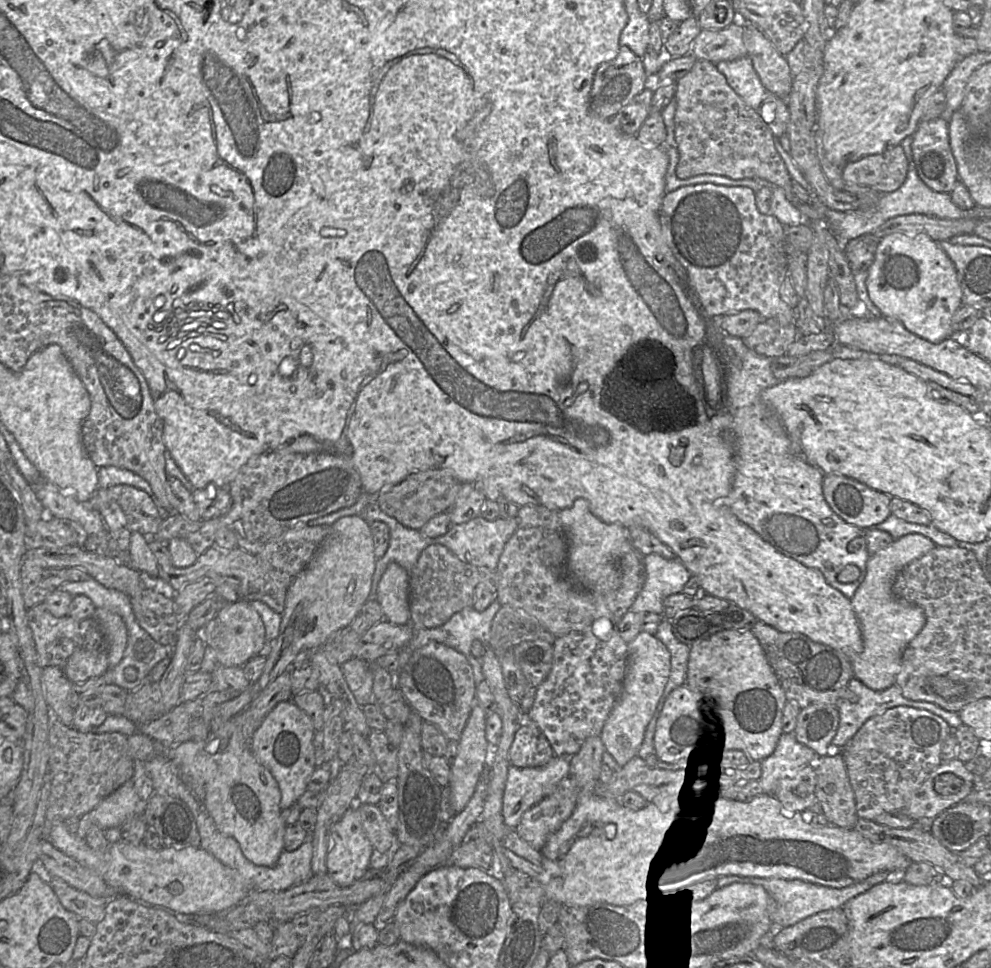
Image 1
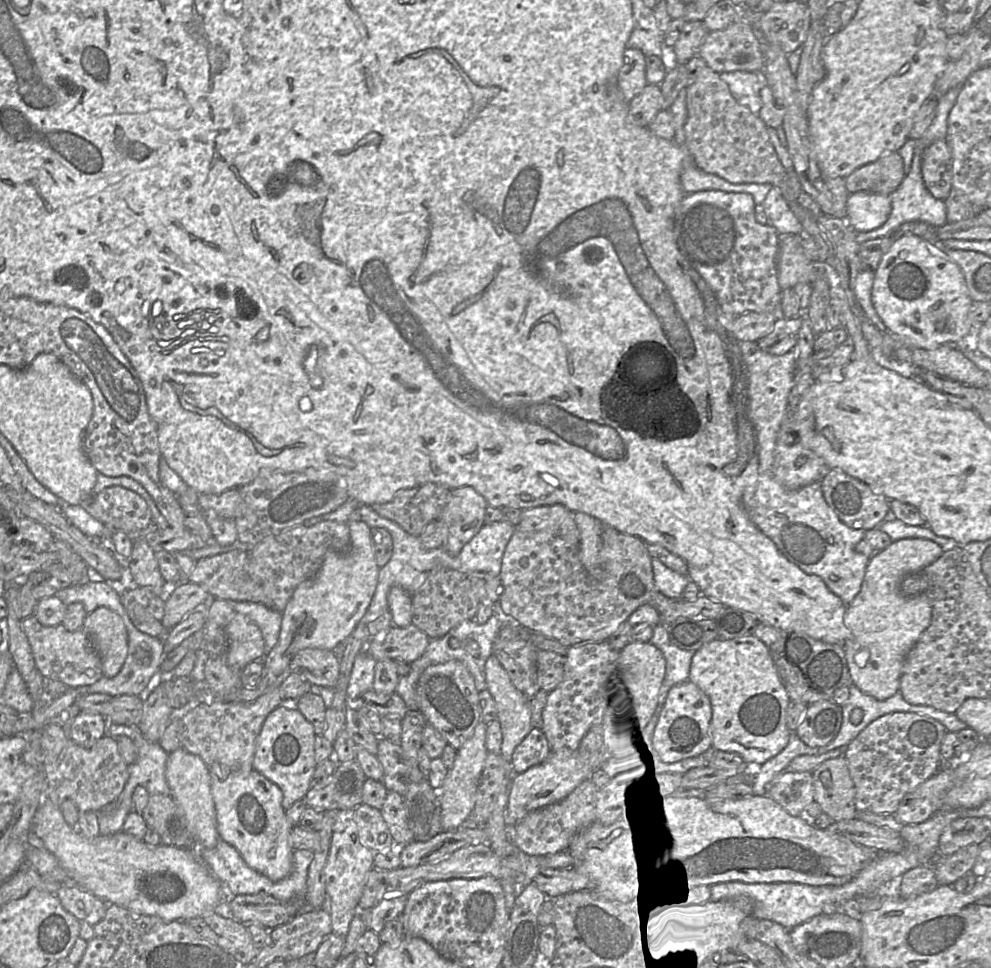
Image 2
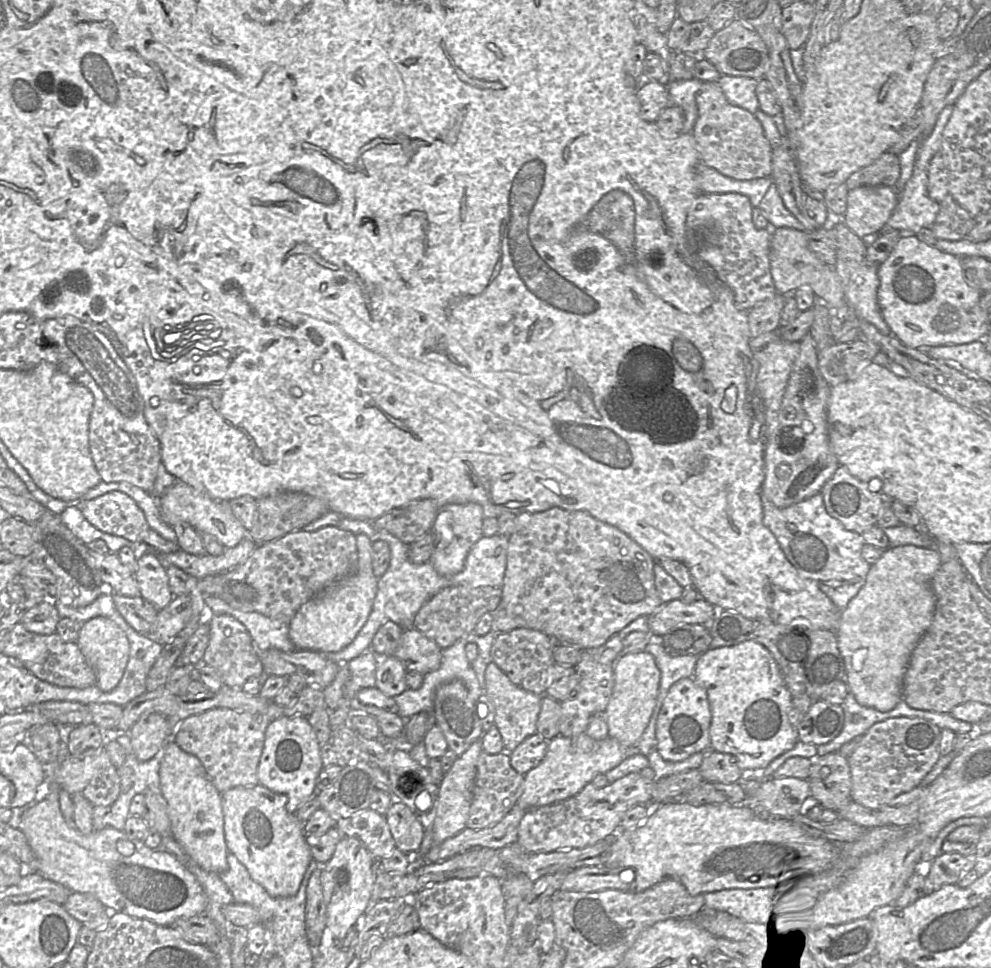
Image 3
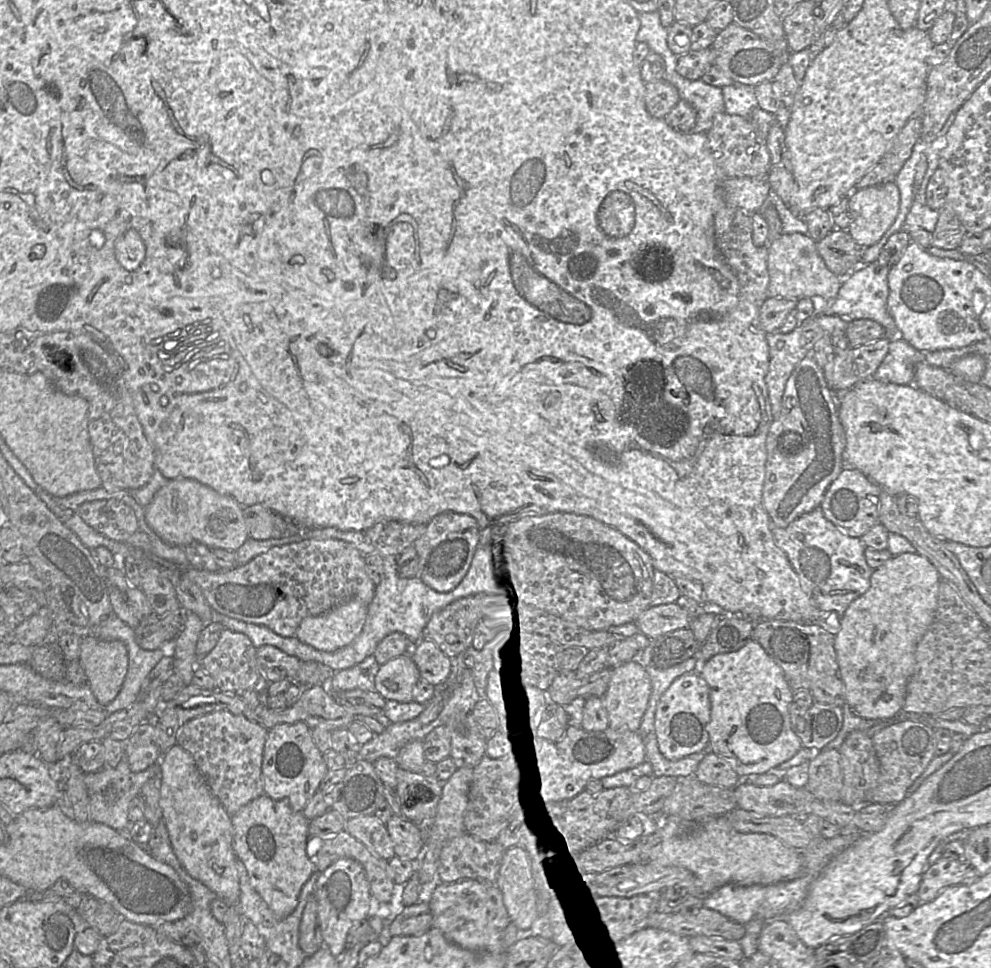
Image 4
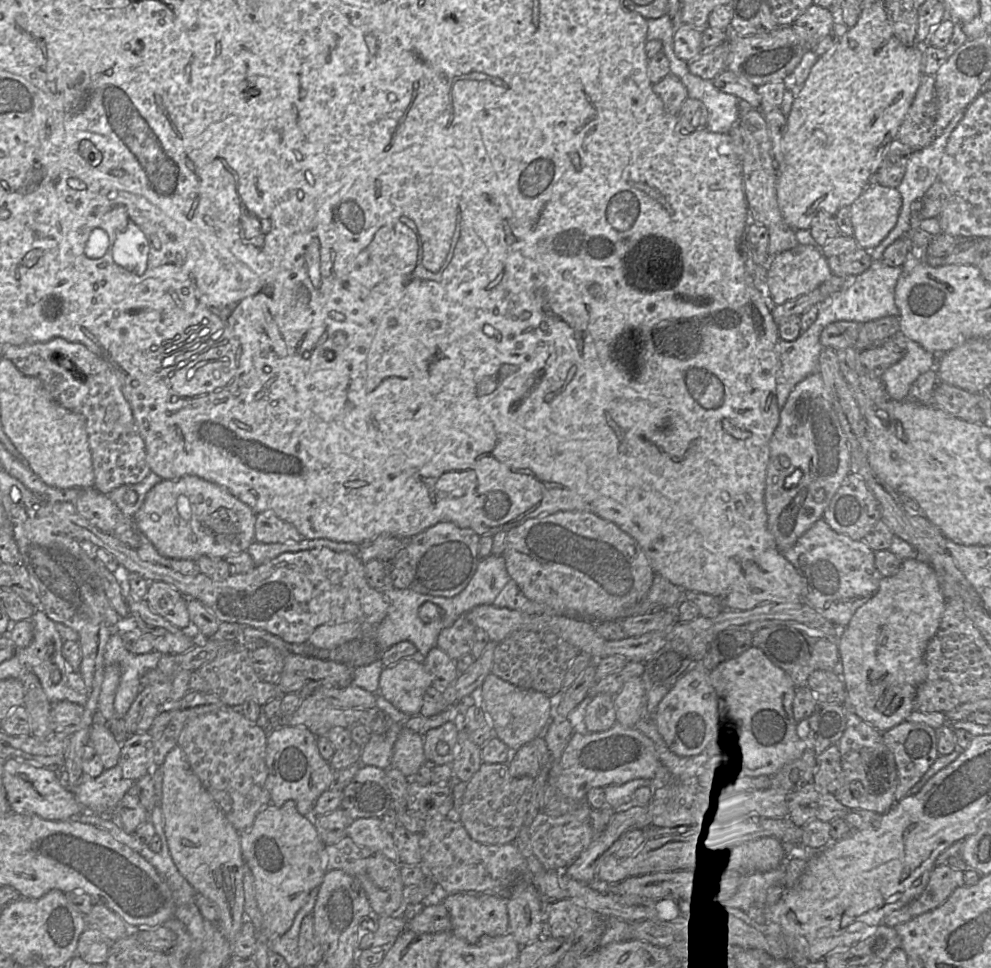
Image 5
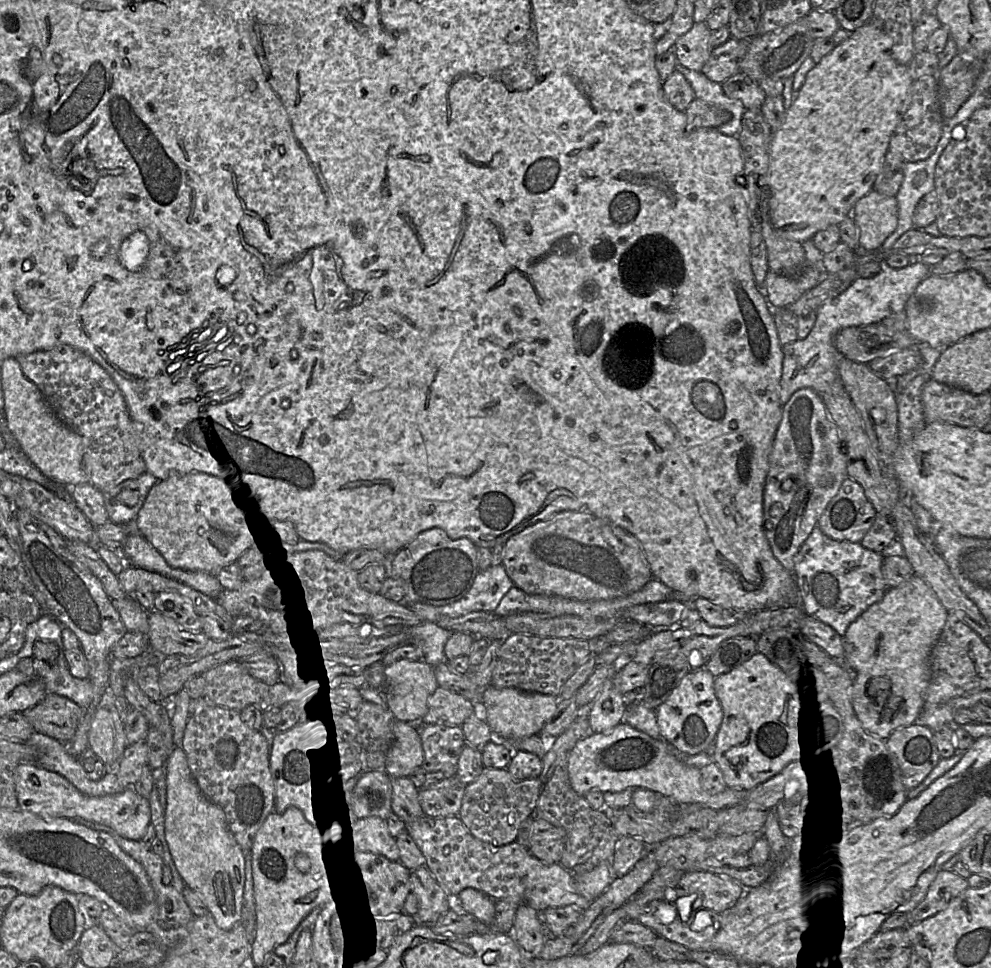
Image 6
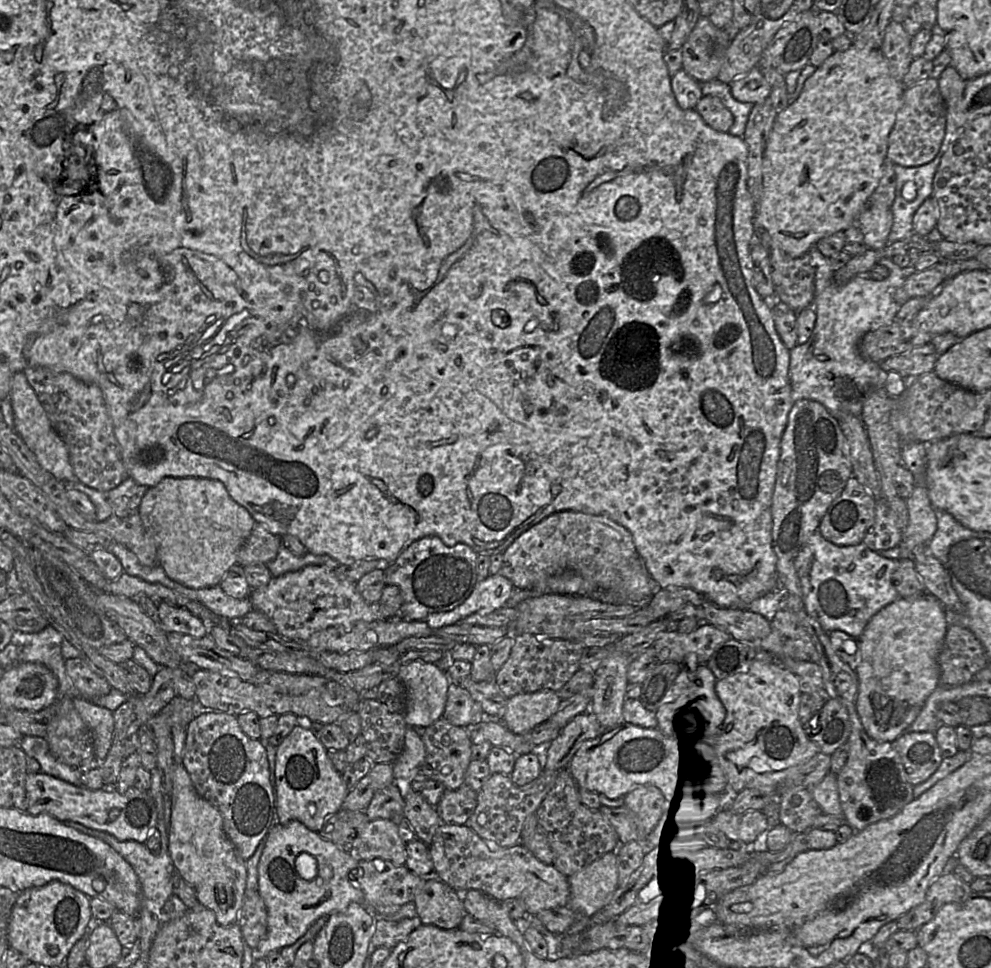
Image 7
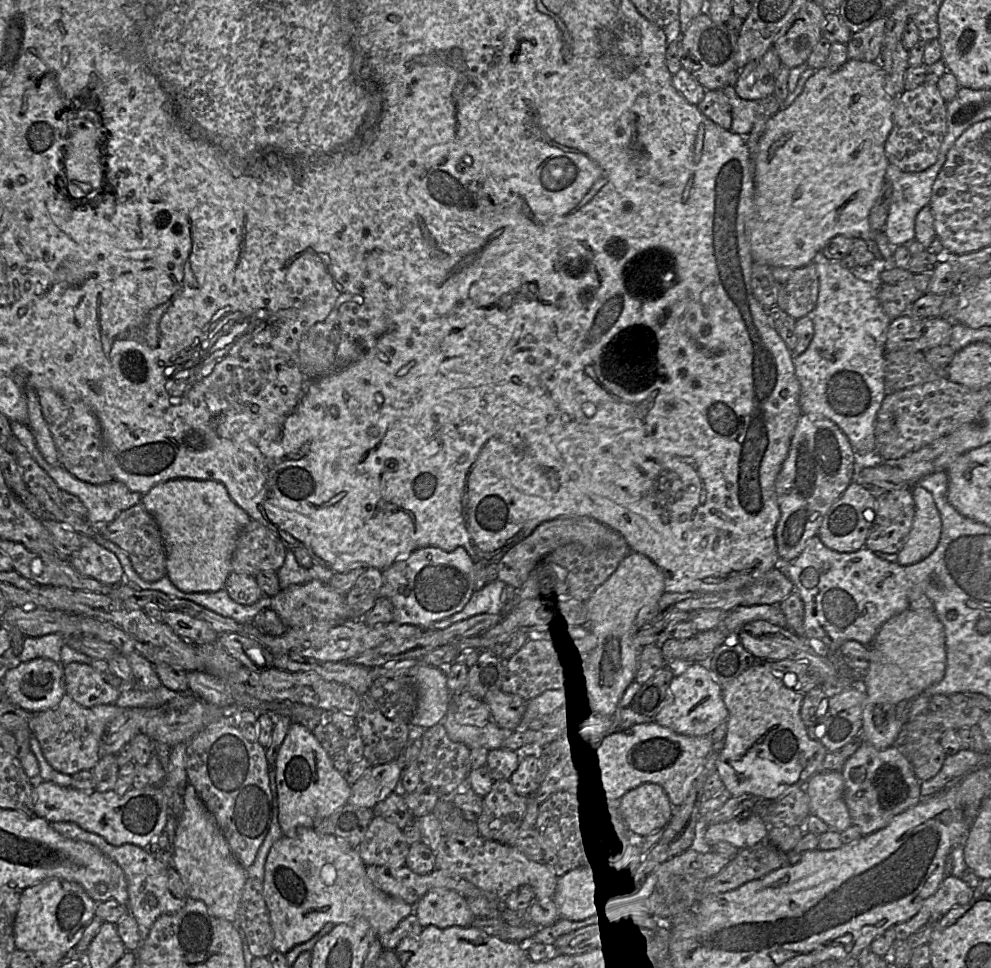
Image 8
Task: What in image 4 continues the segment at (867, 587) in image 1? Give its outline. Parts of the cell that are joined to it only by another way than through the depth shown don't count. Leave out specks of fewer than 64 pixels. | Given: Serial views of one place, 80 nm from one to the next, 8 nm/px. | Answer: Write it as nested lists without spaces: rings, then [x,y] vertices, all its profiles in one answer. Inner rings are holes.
[[[919,553],[895,555],[873,571],[869,589],[853,600],[841,616],[834,643],[838,677],[844,684],[845,701],[856,715],[890,719],[902,710],[907,682],[915,668],[917,644],[934,620],[941,580],[936,567]]]

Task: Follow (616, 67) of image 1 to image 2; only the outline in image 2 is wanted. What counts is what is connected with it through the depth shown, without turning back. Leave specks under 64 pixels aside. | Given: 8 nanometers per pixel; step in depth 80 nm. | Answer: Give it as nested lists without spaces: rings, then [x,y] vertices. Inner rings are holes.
[[[626,47],[623,65],[616,76],[616,86],[624,100],[629,101],[646,86],[645,55],[636,48]]]

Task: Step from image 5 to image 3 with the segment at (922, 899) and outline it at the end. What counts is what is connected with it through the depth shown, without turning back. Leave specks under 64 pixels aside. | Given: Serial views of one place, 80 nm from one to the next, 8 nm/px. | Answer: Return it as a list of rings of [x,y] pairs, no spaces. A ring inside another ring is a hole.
[[[942,852],[932,862],[920,860],[916,865],[916,871],[929,879],[933,892],[945,884],[956,884],[974,866],[975,854],[964,856],[957,852]]]

